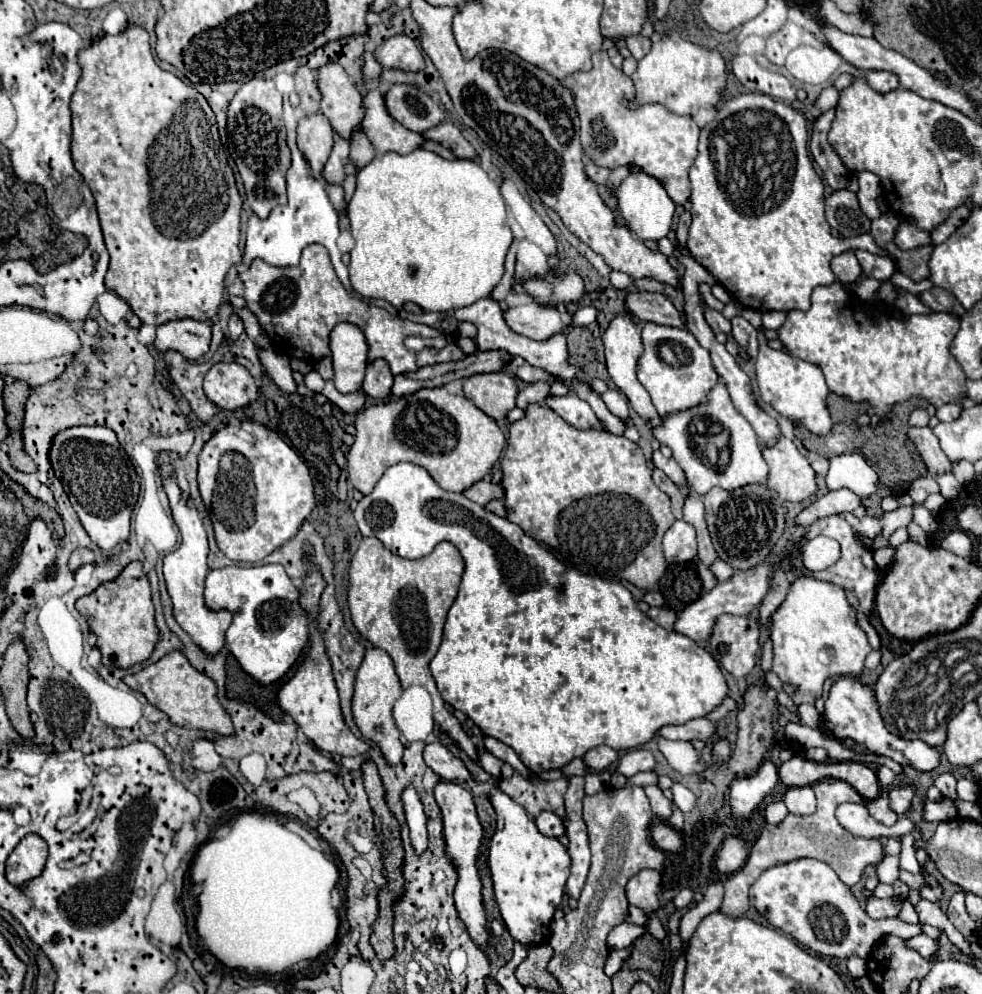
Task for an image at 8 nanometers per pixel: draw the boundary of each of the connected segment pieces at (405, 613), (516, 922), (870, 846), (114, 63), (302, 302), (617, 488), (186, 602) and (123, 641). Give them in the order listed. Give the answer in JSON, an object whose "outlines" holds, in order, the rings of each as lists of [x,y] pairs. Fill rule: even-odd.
{"outlines":[[[[365,537],[353,555],[349,567],[349,609],[357,631],[371,641],[375,647],[389,653],[395,663],[395,671],[399,675],[401,687],[407,689],[411,685],[425,687],[435,705],[435,725],[447,733],[447,737],[460,747],[471,759],[477,761],[478,747],[472,738],[461,729],[461,723],[445,709],[445,701],[441,699],[435,681],[429,673],[429,661],[435,657],[447,611],[451,609],[461,575],[465,569],[465,561],[455,545],[443,541],[439,543],[433,553],[423,559],[411,561],[393,555],[383,543],[375,537]]],[[[495,785],[489,801],[497,811],[497,831],[489,847],[489,869],[495,885],[495,901],[509,935],[525,945],[547,945],[551,919],[563,901],[571,859],[567,849],[555,837],[539,833],[537,825],[521,805],[501,793]]],[[[821,781],[817,783],[817,811],[813,815],[807,817],[799,817],[789,813],[787,819],[775,827],[765,823],[761,829],[761,835],[757,839],[757,843],[751,847],[749,859],[745,863],[745,867],[737,873],[733,873],[727,883],[725,883],[725,899],[721,905],[721,911],[729,917],[741,917],[749,911],[749,887],[755,883],[755,879],[767,871],[769,867],[781,865],[781,863],[791,863],[803,857],[809,859],[819,859],[823,863],[827,863],[829,867],[833,867],[833,871],[839,875],[839,879],[847,885],[853,887],[855,883],[859,883],[861,875],[863,875],[863,867],[865,865],[877,865],[883,859],[883,845],[879,839],[863,839],[863,837],[853,837],[849,835],[835,819],[835,809],[839,803],[843,801],[855,801],[855,803],[863,803],[869,813],[881,821],[883,825],[891,827],[897,819],[897,813],[891,809],[889,799],[887,797],[877,797],[873,801],[865,801],[849,783],[845,781]]],[[[127,25],[127,29],[119,35],[105,35],[103,39],[95,41],[91,47],[83,49],[79,53],[79,65],[83,69],[81,79],[77,83],[77,89],[71,97],[71,113],[73,113],[73,141],[71,141],[71,153],[73,153],[73,161],[75,161],[75,169],[83,175],[87,187],[91,189],[95,201],[97,201],[97,213],[99,213],[99,221],[101,221],[101,229],[103,229],[103,239],[105,239],[105,247],[111,255],[111,263],[109,263],[109,271],[105,277],[105,287],[111,289],[113,293],[117,293],[121,299],[125,299],[129,303],[129,307],[137,313],[137,317],[141,319],[141,323],[147,325],[161,325],[173,319],[197,319],[197,321],[211,321],[217,311],[219,305],[225,297],[225,275],[231,269],[231,265],[237,265],[241,261],[241,251],[239,251],[239,237],[241,237],[241,229],[239,229],[239,221],[241,221],[241,207],[243,207],[243,199],[237,191],[237,183],[235,183],[235,175],[233,169],[227,163],[225,151],[221,149],[221,141],[219,141],[219,133],[217,133],[217,121],[215,115],[209,107],[209,103],[205,101],[205,97],[193,89],[191,85],[185,85],[177,75],[163,71],[151,55],[151,47],[149,47],[149,35],[145,29],[135,27],[135,25]],[[193,101],[193,109],[185,103]],[[197,111],[205,113],[205,119],[195,119]],[[171,127],[171,147],[155,147],[155,139],[163,129]]],[[[309,245],[303,249],[301,263],[295,267],[273,267],[261,259],[255,259],[249,271],[239,275],[245,283],[245,301],[249,311],[259,319],[259,325],[269,335],[271,345],[277,353],[287,357],[299,357],[309,363],[317,363],[321,357],[329,357],[329,333],[337,323],[349,321],[357,325],[367,339],[369,345],[369,361],[385,359],[391,367],[393,375],[417,371],[425,365],[437,365],[443,361],[459,361],[465,357],[463,349],[449,337],[449,343],[443,349],[423,347],[421,351],[405,349],[405,335],[415,337],[439,337],[441,331],[423,323],[403,321],[377,305],[369,305],[345,291],[339,277],[335,275],[329,253],[323,245]]],[[[529,405],[529,409],[525,411],[525,417],[521,421],[511,423],[509,427],[509,439],[507,439],[507,449],[505,455],[501,459],[501,469],[503,469],[503,489],[505,489],[505,507],[507,507],[507,519],[517,523],[527,535],[531,535],[533,539],[545,543],[559,559],[563,559],[563,563],[577,567],[579,571],[587,573],[587,575],[599,575],[603,579],[625,579],[629,583],[633,583],[639,589],[653,589],[655,583],[663,577],[665,569],[667,569],[667,561],[663,555],[663,547],[661,547],[661,539],[665,535],[665,531],[673,525],[675,517],[671,513],[671,505],[669,505],[669,497],[653,483],[651,479],[651,469],[647,467],[647,459],[643,455],[643,451],[639,449],[637,443],[631,443],[625,437],[619,435],[611,435],[607,431],[579,431],[575,427],[571,427],[569,423],[565,423],[555,411],[551,411],[545,405]]],[[[171,473],[161,483],[163,483],[163,489],[165,489],[167,497],[169,497],[173,519],[175,519],[179,531],[181,531],[181,543],[179,543],[179,547],[175,551],[171,551],[169,555],[165,555],[165,561],[163,561],[163,575],[165,575],[165,583],[167,583],[169,595],[173,599],[175,619],[195,639],[195,643],[207,655],[215,655],[215,653],[219,653],[219,649],[225,643],[225,631],[231,625],[231,613],[227,609],[213,611],[213,609],[209,609],[205,605],[205,599],[203,599],[205,575],[209,571],[209,567],[207,567],[207,553],[209,553],[207,531],[203,527],[203,521],[201,521],[197,509],[185,505],[183,497],[181,497],[181,489],[177,485],[175,473]]],[[[131,561],[115,581],[103,583],[91,595],[81,597],[77,601],[77,609],[87,617],[89,627],[97,637],[97,647],[103,655],[105,667],[129,669],[137,663],[143,663],[161,641],[161,633],[155,627],[151,587],[139,561]]]]}

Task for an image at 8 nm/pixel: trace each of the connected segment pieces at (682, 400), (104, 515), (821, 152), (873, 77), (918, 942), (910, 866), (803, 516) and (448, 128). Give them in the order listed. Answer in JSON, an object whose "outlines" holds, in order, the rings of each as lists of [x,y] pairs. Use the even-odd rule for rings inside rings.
{"outlines":[[[[643,323],[641,343],[643,353],[637,361],[637,379],[649,391],[659,415],[697,407],[699,403],[703,403],[707,391],[719,381],[709,351],[703,349],[693,333],[689,333],[687,329]]],[[[71,427],[67,431],[61,431],[55,437],[49,457],[53,463],[55,475],[61,479],[63,489],[67,491],[69,501],[71,501],[73,509],[77,511],[91,541],[99,549],[105,549],[105,551],[127,541],[129,533],[131,533],[131,511],[136,503],[136,497],[139,497],[139,481],[137,481],[135,467],[131,463],[127,469],[127,453],[119,445],[117,435],[107,427]]],[[[829,109],[815,121],[813,131],[811,131],[809,147],[811,147],[815,163],[821,167],[821,171],[823,171],[827,183],[831,185],[831,189],[839,191],[839,189],[847,189],[847,183],[853,177],[853,173],[839,159],[839,155],[833,151],[833,147],[827,141],[827,133],[831,129],[833,119],[835,119],[835,109]]],[[[869,71],[867,73],[867,83],[879,93],[889,93],[889,91],[899,87],[897,75],[887,73],[887,71]]],[[[923,933],[923,935],[917,935],[915,939],[909,939],[907,945],[909,945],[911,949],[919,951],[919,955],[925,957],[927,961],[929,961],[929,959],[935,955],[935,951],[937,951],[937,943],[935,943],[931,937],[927,937],[925,933]]],[[[913,829],[911,833],[907,833],[903,839],[901,839],[901,852],[900,852],[900,868],[904,868],[907,871],[913,871],[917,873],[919,871],[919,863],[915,856],[915,839],[917,839],[917,829]]],[[[829,491],[827,495],[819,497],[815,503],[811,503],[807,509],[803,509],[795,517],[795,525],[809,527],[813,521],[829,515],[839,515],[845,511],[855,511],[861,505],[861,499],[853,491]]],[[[449,121],[441,123],[439,127],[435,127],[431,131],[425,131],[422,135],[426,140],[433,139],[433,141],[441,143],[449,151],[453,151],[457,157],[463,157],[463,159],[475,159],[477,157],[473,145],[463,137],[461,129],[455,127],[453,123],[449,123]]]]}

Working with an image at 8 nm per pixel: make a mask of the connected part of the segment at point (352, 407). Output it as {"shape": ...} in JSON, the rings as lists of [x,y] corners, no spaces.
{"shape":[[[331,381],[325,383],[325,389],[323,389],[323,395],[327,399],[331,399],[339,409],[343,409],[345,413],[359,413],[365,405],[365,395],[363,391],[355,391],[355,393],[349,393],[349,395],[341,395],[339,391],[335,391],[335,385]]]}

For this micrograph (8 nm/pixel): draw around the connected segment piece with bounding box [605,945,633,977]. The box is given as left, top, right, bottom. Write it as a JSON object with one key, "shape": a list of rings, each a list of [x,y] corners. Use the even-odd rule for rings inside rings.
{"shape":[[[633,945],[627,947],[627,949],[621,949],[621,951],[611,951],[611,953],[609,953],[607,963],[605,963],[605,975],[607,975],[607,977],[613,977],[613,975],[623,967],[623,963],[625,963],[625,961],[629,959],[629,955],[631,955],[631,949],[633,949]]]}

